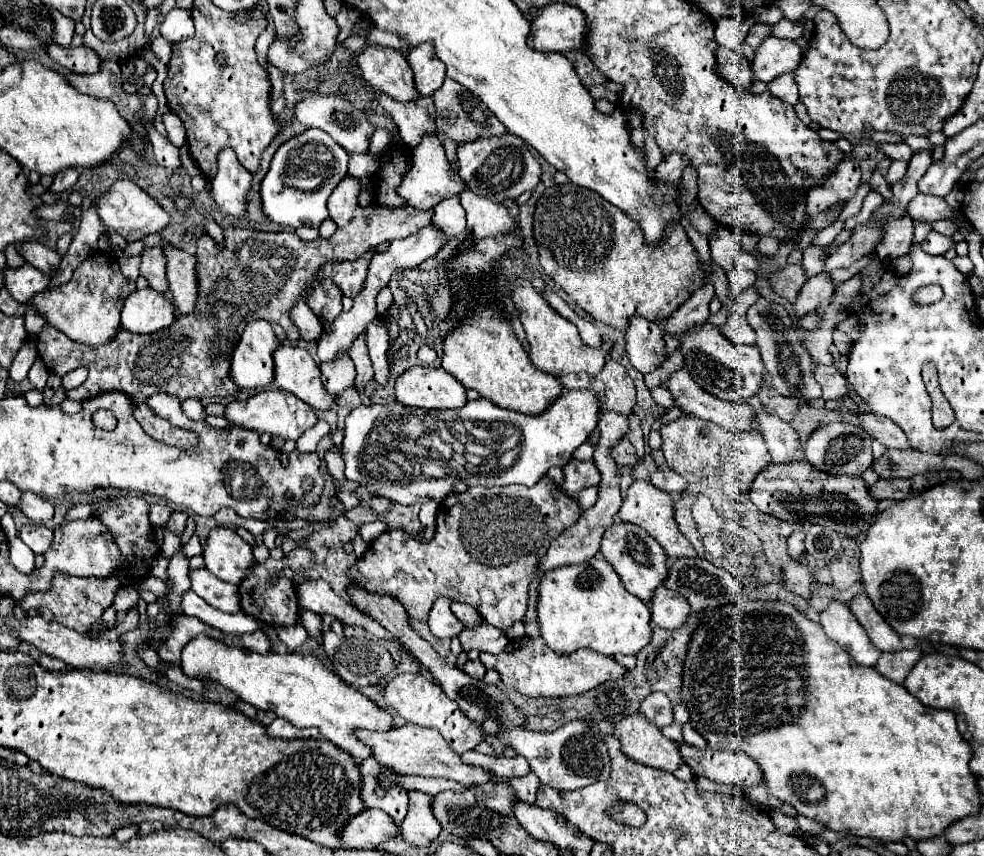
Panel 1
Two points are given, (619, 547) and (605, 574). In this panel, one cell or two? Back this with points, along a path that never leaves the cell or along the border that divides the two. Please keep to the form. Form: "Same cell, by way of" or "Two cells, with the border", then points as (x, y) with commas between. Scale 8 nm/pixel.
Two cells, with the border (599, 553), (613, 565), (625, 589), (639, 597), (639, 599), (642, 599), (646, 604), (650, 604)

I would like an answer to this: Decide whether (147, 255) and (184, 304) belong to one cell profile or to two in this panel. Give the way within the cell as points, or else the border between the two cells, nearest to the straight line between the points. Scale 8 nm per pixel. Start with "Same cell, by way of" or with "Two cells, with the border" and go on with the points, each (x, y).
Two cells, with the border (160, 247), (162, 249), (162, 254), (164, 255), (166, 261), (166, 282), (169, 286), (167, 294)

